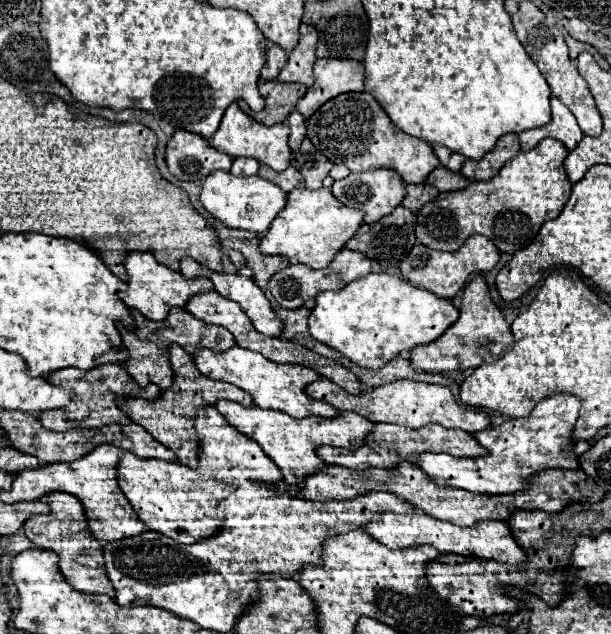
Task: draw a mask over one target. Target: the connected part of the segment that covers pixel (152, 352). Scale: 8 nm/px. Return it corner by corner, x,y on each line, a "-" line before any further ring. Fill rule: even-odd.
172,307
164,321
150,321
136,311
130,311
130,315
134,321
134,325
130,329
126,329
122,323
118,323
118,331
122,333
122,343
128,351
128,359
122,365
132,375
132,379
136,379
142,387
148,383
156,383
160,389
168,389
168,385
172,383
172,369
168,363
166,349
172,343
178,343
188,353
192,353
192,349
200,349
200,347
224,351
234,345
234,337
232,337
232,333
228,333
228,329
204,323
180,307

